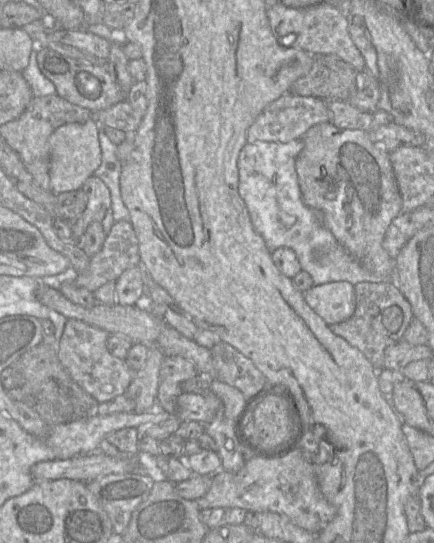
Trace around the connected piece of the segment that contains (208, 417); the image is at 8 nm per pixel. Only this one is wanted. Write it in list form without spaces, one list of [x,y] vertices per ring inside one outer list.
[[[181,393],[177,398],[176,415],[182,421],[210,423],[220,407],[218,397],[205,397],[194,393]]]

